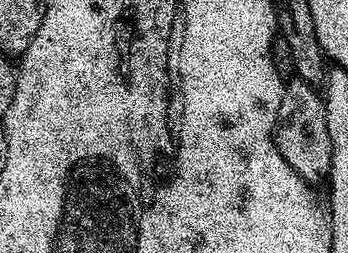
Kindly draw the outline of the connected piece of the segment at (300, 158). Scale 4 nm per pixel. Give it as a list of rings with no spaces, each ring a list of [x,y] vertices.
[[[299,78],[289,79],[284,86],[282,106],[276,119],[276,145],[290,166],[309,186],[327,181],[330,170],[330,130],[326,130],[326,106],[323,95],[313,85]]]

